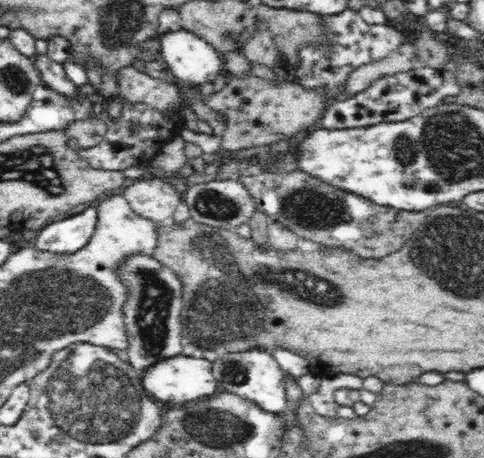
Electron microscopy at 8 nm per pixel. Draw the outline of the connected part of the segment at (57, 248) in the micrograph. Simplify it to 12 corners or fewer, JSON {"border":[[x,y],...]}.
{"border":[[97,208],[56,220],[31,245],[54,254],[86,246]]}

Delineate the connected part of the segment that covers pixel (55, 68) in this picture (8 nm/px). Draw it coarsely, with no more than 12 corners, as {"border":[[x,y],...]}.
{"border":[[47,54],[34,61],[46,87],[80,100],[80,89],[68,79],[62,63]]}

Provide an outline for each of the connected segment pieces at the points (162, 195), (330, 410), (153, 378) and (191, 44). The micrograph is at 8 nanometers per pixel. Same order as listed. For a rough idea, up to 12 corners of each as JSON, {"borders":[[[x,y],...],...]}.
{"borders":[[[137,180],[124,191],[132,211],[171,223],[183,199],[162,180]],[[346,373],[322,377],[318,392],[308,396],[313,412],[338,417],[334,393],[360,390],[362,378]],[[176,355],[141,372],[156,401],[212,396],[213,362]],[[189,30],[164,33],[161,58],[178,83],[214,82],[220,52]]]}

